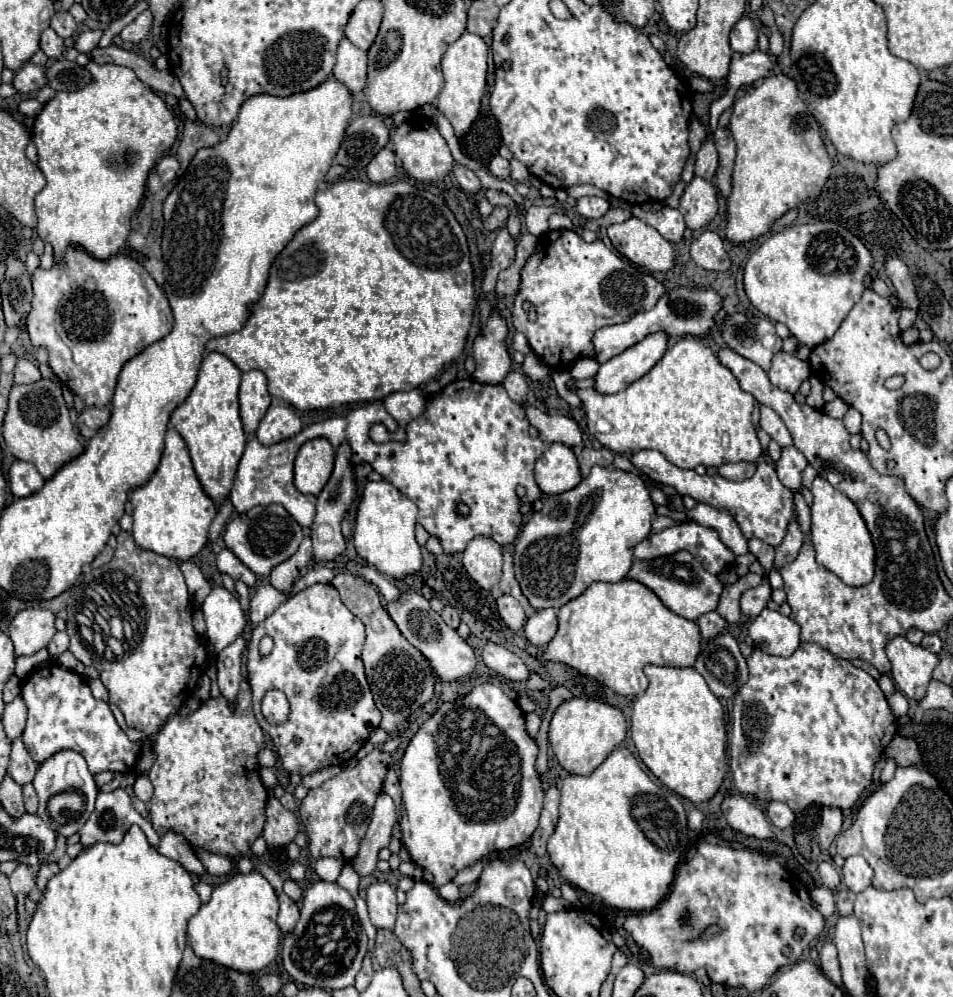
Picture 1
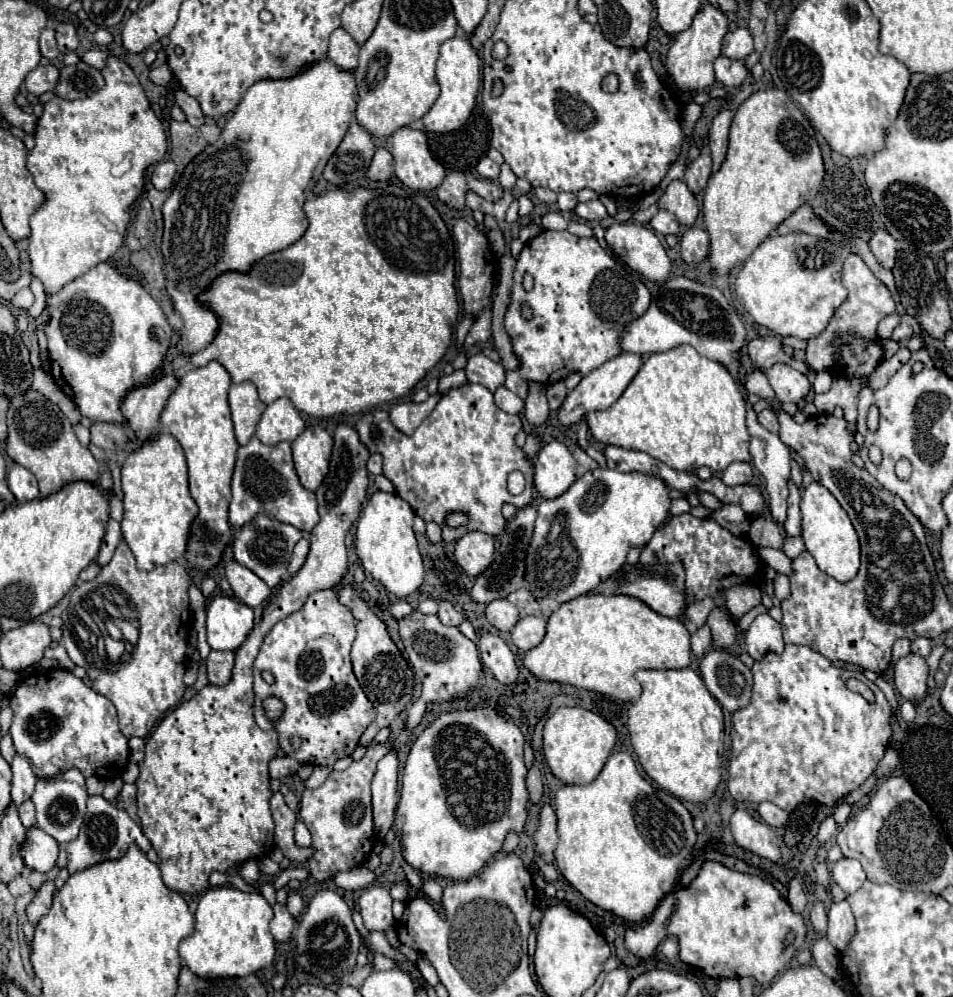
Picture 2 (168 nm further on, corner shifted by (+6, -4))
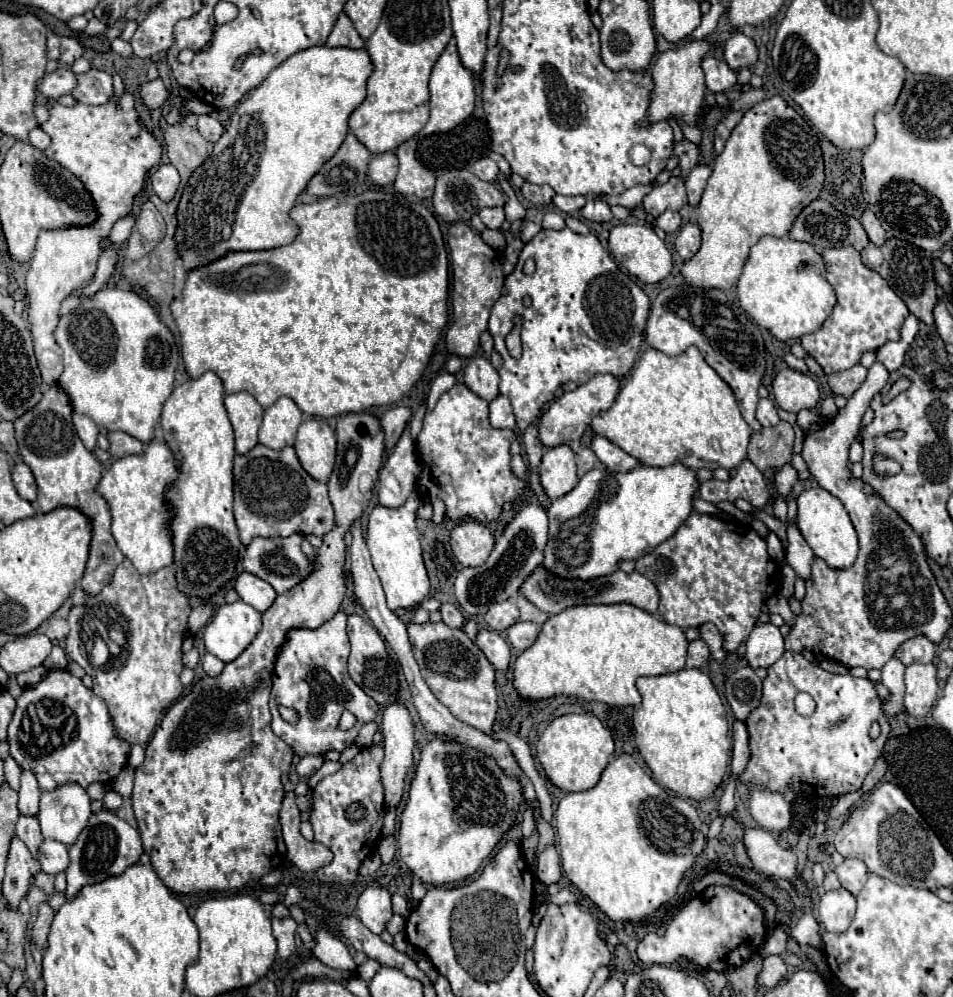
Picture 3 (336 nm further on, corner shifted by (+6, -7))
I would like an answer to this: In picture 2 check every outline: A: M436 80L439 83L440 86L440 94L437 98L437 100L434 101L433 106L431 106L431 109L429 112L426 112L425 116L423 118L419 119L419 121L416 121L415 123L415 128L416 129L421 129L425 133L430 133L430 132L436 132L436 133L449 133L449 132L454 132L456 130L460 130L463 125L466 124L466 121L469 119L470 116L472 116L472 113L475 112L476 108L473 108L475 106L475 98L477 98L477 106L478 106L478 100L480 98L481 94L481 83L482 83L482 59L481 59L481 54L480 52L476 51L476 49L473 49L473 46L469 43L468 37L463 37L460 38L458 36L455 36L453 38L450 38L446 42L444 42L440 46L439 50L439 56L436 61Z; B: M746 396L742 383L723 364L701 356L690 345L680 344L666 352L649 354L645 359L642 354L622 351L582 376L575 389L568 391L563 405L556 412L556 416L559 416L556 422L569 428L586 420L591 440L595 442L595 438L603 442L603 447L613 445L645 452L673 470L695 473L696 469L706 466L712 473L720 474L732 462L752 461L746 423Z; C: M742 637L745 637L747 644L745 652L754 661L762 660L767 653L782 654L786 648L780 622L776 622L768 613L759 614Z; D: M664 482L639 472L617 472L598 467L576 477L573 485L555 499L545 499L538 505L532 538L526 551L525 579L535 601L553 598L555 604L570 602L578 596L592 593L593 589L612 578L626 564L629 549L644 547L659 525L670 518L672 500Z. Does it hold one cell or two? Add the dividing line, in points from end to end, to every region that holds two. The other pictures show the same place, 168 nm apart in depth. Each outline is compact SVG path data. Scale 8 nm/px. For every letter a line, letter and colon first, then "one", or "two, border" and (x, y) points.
A: one
B: two, border (644, 359), (615, 401), (604, 409), (589, 411), (583, 419)
C: one
D: one

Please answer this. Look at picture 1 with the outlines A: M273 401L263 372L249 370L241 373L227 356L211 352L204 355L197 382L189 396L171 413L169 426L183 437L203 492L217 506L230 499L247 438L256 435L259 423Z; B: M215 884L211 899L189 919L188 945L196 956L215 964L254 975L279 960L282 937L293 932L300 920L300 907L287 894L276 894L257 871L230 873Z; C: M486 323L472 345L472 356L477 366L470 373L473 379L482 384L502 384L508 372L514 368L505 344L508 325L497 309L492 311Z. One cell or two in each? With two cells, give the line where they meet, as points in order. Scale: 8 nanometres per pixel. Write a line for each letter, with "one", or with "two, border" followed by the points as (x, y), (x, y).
A: two, border (242, 373), (237, 392), (238, 413), (242, 430), (247, 437)
B: two, border (278, 895), (279, 907), (276, 924), (283, 935)
C: one

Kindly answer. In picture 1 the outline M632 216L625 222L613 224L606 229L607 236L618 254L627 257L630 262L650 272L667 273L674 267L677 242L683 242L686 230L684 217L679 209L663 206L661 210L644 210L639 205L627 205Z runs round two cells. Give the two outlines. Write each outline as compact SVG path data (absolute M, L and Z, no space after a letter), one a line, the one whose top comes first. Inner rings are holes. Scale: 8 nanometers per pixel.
M627 205L626 208L641 222L655 228L669 243L678 245L677 242L683 242L686 223L679 209L666 205L661 210L644 210L639 205Z
M632 215L625 222L606 229L607 236L618 254L650 272L667 273L674 267L675 244L669 243L655 228Z

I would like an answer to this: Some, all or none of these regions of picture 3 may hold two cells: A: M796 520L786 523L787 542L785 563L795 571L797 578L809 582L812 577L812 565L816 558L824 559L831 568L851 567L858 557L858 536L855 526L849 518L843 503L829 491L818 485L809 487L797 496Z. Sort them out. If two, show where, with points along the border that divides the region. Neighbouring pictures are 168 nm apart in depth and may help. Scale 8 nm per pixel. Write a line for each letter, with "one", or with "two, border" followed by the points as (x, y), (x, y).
A: two, border (795, 521), (802, 538), (816, 557)

